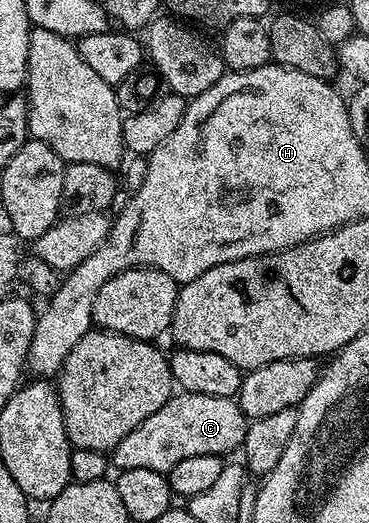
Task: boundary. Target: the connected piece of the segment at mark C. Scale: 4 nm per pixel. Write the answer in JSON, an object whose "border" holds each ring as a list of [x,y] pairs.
{"border":[[[177,392],[150,419],[146,419],[126,439],[111,450],[110,461],[117,470],[150,467],[150,471],[167,474],[174,463],[190,455],[224,457],[239,450],[248,433],[250,418],[240,410],[239,400],[231,397]]]}

